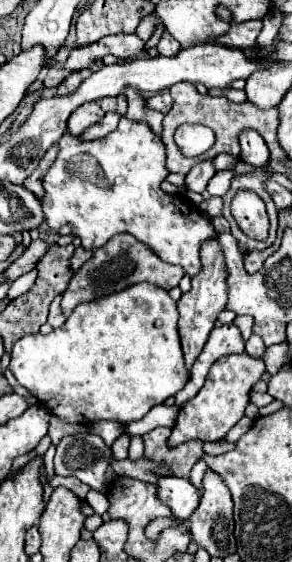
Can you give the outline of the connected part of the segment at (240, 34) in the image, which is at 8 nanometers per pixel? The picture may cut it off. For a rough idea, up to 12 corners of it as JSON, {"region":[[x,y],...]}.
{"region":[[261,20],[233,24],[217,42],[243,50],[253,48]]}

